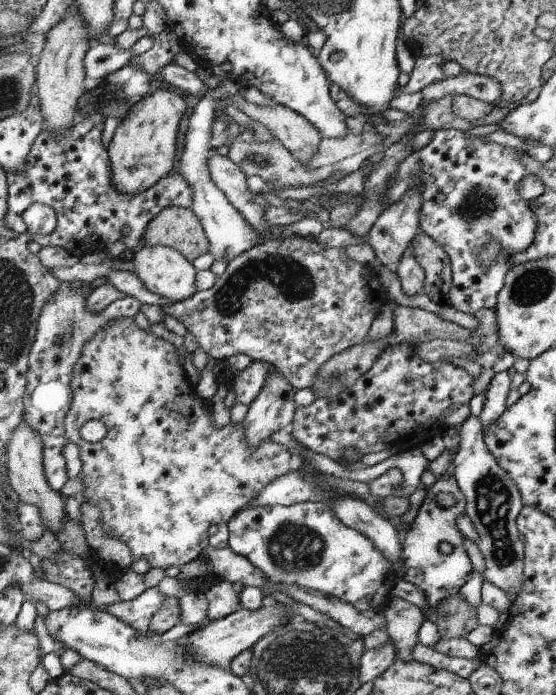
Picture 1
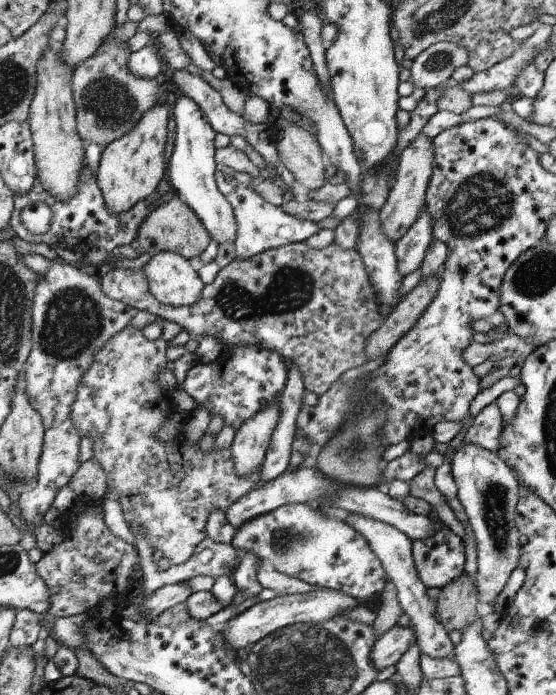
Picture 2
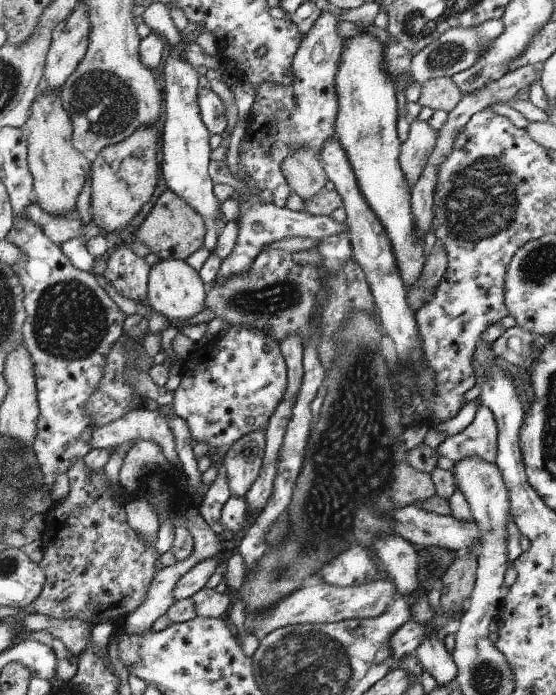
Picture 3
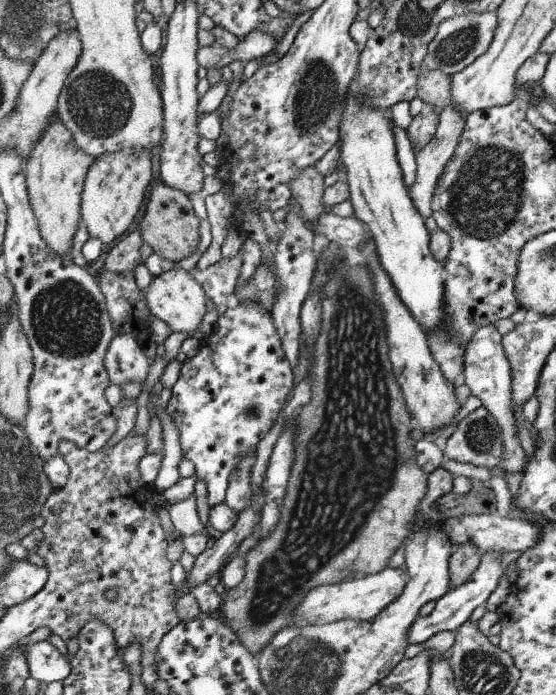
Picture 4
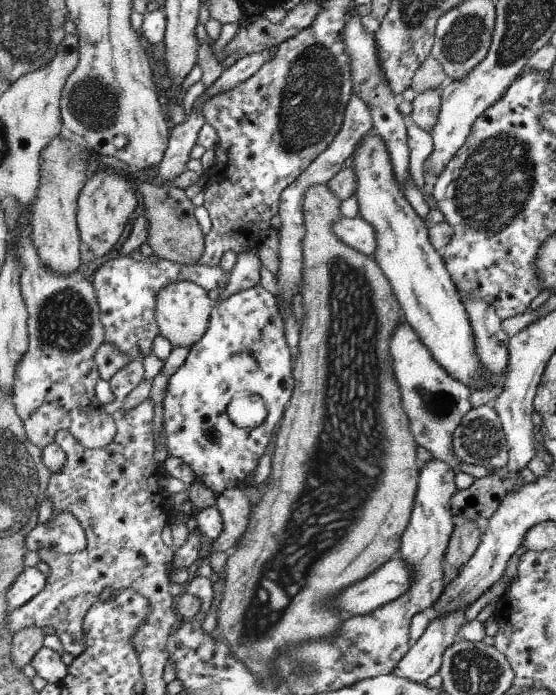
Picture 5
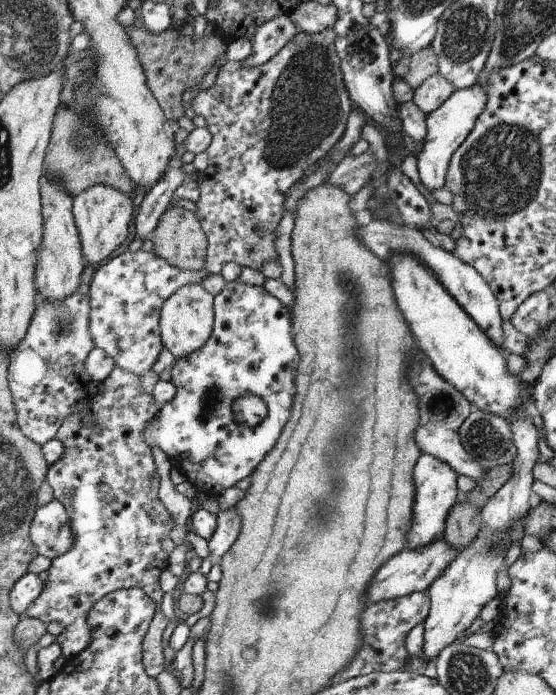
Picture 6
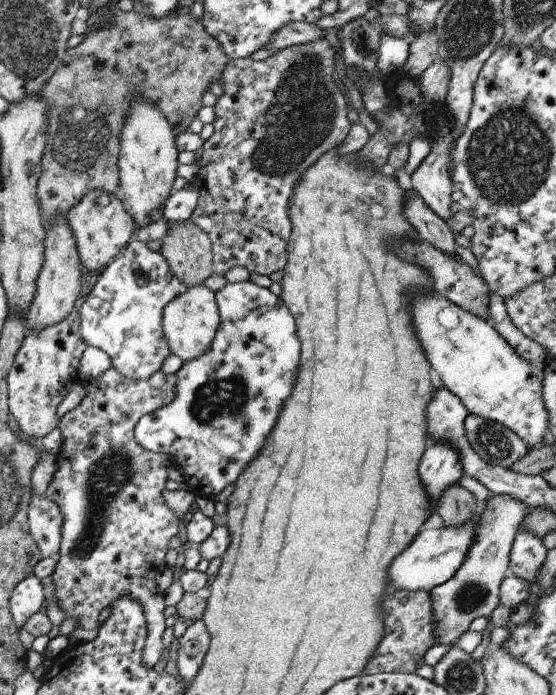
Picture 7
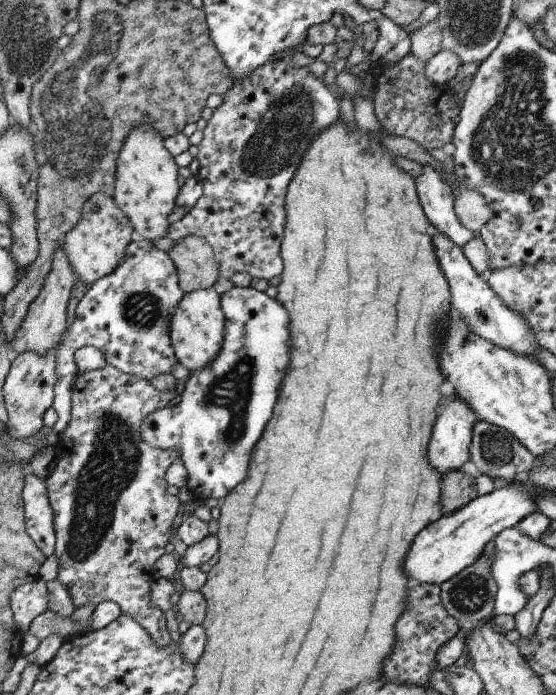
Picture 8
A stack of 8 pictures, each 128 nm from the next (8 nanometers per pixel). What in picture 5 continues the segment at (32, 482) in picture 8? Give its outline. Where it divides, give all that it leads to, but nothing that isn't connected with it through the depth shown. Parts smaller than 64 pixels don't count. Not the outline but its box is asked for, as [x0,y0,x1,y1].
[26,512,86,554]

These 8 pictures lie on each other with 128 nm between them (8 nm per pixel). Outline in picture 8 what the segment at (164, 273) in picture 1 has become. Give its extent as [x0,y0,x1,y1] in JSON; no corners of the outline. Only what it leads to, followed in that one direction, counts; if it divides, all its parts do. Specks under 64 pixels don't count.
[169,287,226,373]

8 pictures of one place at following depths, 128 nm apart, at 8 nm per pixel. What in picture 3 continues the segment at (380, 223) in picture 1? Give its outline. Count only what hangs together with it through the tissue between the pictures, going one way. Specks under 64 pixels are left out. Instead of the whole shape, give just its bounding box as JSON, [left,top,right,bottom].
[399,120,437,188]

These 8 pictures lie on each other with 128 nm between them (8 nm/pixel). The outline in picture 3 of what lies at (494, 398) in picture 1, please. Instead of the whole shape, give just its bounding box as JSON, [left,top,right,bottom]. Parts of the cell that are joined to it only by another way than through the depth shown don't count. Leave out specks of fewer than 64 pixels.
[437,405,498,462]

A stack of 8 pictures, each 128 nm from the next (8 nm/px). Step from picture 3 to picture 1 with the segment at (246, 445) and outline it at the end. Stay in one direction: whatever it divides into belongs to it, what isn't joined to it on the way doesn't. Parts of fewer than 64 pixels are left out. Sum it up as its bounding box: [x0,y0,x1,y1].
[242,365,297,448]

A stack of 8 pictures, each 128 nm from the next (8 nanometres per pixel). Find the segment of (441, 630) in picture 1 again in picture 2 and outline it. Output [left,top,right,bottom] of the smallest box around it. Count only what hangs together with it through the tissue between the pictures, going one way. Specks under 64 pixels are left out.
[436,573,478,633]

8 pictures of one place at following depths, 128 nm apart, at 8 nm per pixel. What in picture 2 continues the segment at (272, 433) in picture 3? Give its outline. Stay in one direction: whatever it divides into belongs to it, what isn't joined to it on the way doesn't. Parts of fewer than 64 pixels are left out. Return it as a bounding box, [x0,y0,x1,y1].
[260,366,306,484]

